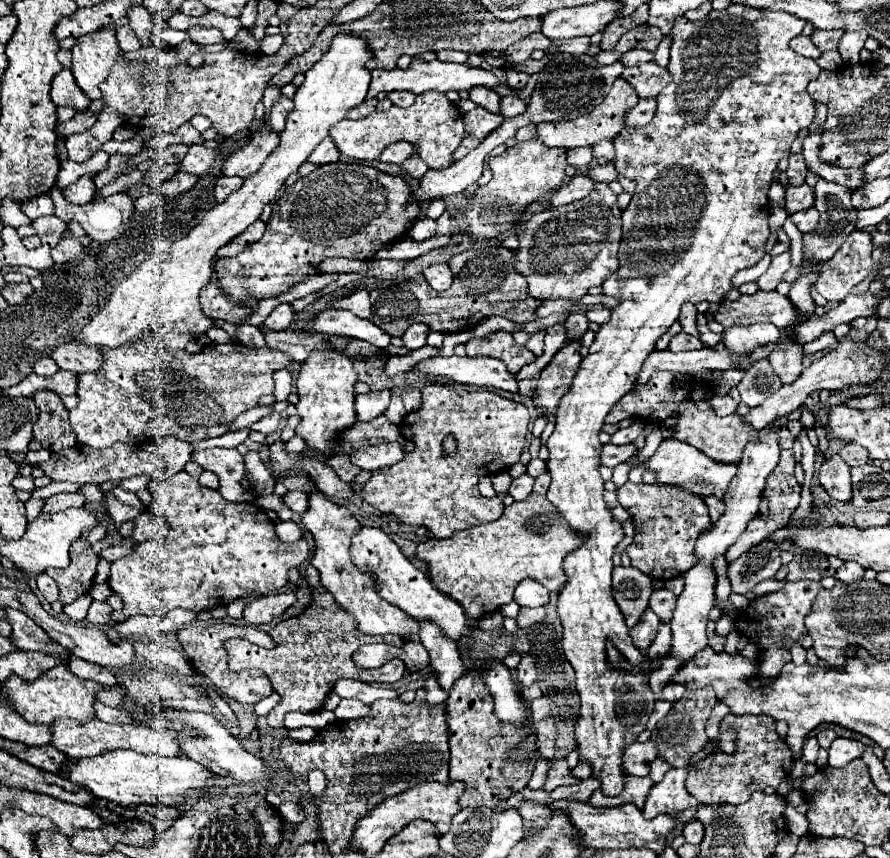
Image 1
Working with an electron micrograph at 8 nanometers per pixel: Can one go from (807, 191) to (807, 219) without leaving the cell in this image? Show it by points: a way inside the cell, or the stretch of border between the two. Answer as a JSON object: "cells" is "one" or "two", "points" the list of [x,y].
{"cells":"two","points":[[789,215],[795,214],[796,212],[801,212],[802,210],[810,209],[812,208],[812,206],[814,206]]}

